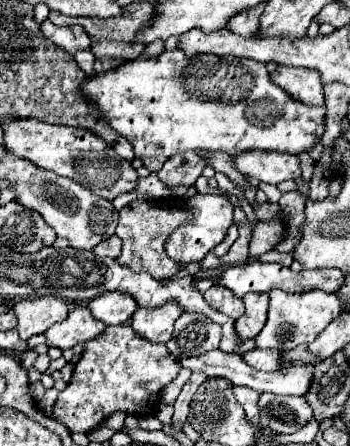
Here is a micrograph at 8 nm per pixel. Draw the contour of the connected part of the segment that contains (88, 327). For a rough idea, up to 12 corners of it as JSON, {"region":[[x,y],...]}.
{"region":[[74,308],[46,330],[48,346],[66,350],[106,326],[88,308]]}

